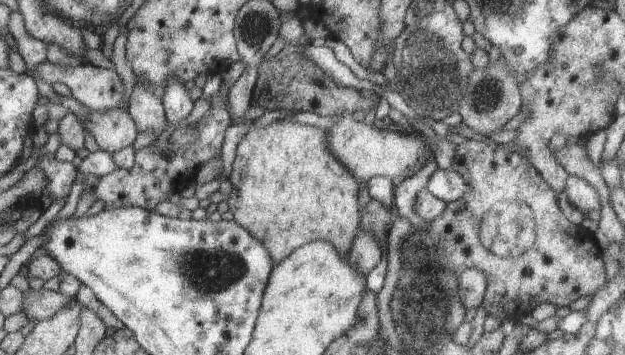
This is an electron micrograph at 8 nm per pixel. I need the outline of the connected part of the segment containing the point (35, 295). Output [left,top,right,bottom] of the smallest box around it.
[21,290,73,322]

